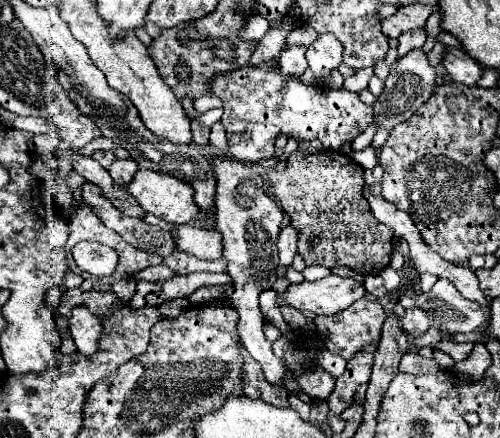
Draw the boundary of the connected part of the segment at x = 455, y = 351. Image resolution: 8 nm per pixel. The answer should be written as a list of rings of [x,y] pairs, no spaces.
[[[440,340],[440,342],[432,344],[432,348],[450,354],[454,358],[454,362],[458,362],[458,360],[464,360],[468,356],[468,352],[472,350],[472,344],[454,344],[450,340]]]

